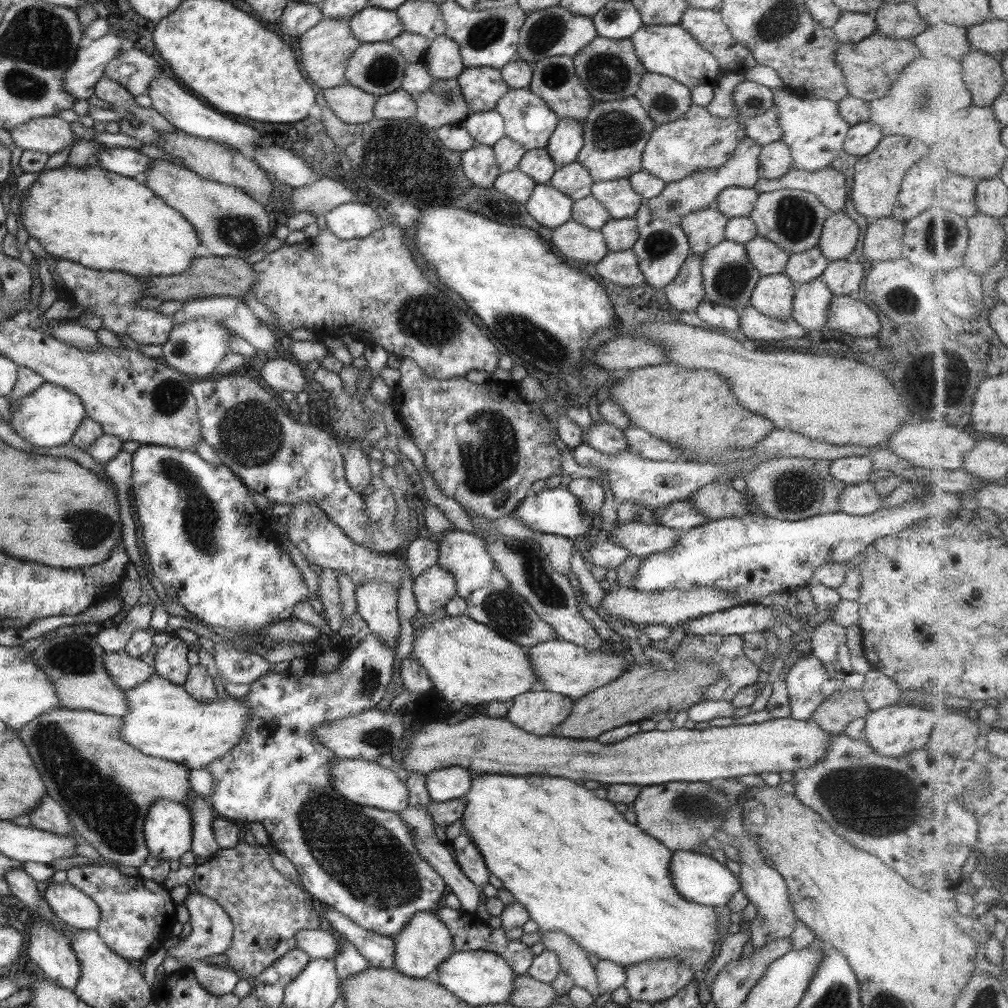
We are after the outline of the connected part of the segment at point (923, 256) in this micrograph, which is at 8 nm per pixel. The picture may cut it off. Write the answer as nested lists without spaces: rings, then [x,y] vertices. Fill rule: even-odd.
[[[930,206],[915,218],[905,221],[902,230],[902,258],[919,270],[949,272],[963,267],[968,251],[970,230],[968,219],[945,207]]]

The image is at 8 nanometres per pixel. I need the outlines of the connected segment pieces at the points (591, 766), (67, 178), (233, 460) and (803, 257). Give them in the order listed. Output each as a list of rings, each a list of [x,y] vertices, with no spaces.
[[[475,716],[461,722],[431,722],[421,725],[415,732],[409,734],[409,745],[401,750],[400,763],[407,773],[418,772],[423,776],[433,769],[461,767],[479,775],[483,773],[511,776],[549,775],[565,777],[572,781],[580,778],[608,785],[633,784],[643,787],[676,782],[708,783],[715,778],[726,779],[760,772],[793,772],[796,768],[815,764],[825,754],[831,737],[832,735],[823,732],[813,719],[793,720],[789,716],[769,719],[757,724],[709,727],[703,730],[674,727],[671,730],[658,731],[655,728],[636,732],[619,742],[601,744],[594,739],[537,736],[521,730],[506,718]]]
[[[100,167],[89,168],[55,168],[37,173],[33,183],[26,188],[27,192],[19,199],[19,214],[21,226],[27,232],[28,236],[35,238],[39,246],[52,256],[61,260],[70,260],[79,262],[81,266],[91,270],[100,271],[119,271],[133,277],[152,277],[152,276],[171,276],[183,272],[185,267],[195,255],[195,247],[198,244],[197,235],[193,227],[183,218],[179,212],[166,205],[154,192],[151,192],[140,179],[132,179],[126,176],[119,176],[113,172],[102,170]]]
[[[227,375],[219,380],[194,379],[191,396],[197,404],[199,434],[219,457],[223,466],[244,484],[248,490],[255,490],[263,498],[274,504],[293,505],[295,502],[313,502],[319,506],[328,519],[359,546],[368,546],[370,528],[366,525],[368,516],[363,508],[363,497],[354,492],[344,477],[344,458],[341,446],[334,438],[311,423],[303,424],[287,416],[285,407],[273,399],[260,381],[248,375]]]
[[[815,246],[797,254],[790,254],[784,268],[784,273],[797,286],[821,276],[827,263],[828,261],[824,259],[821,251]]]

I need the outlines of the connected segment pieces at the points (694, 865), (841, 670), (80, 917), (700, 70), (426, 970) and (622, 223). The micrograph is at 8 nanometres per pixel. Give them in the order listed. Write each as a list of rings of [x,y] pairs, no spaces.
[[[673,851],[669,864],[669,879],[673,889],[681,898],[689,903],[705,905],[705,907],[723,908],[731,896],[740,890],[740,884],[726,867],[711,857],[691,851]]]
[[[829,620],[812,628],[810,636],[810,654],[821,662],[827,675],[840,683],[849,674],[853,674],[850,654],[846,645],[844,628]]]
[[[50,882],[43,892],[43,901],[51,913],[67,928],[89,930],[98,926],[99,908],[88,896],[76,890],[71,884]]]
[[[679,25],[641,26],[630,36],[637,60],[646,72],[666,76],[695,88],[700,84],[713,85],[722,75],[718,62],[697,41]]]
[[[415,912],[407,924],[392,936],[394,970],[409,978],[428,978],[434,975],[435,967],[446,956],[453,953],[452,942],[447,927],[436,918],[434,913]]]
[[[609,219],[599,230],[610,252],[629,250],[638,239],[635,219]]]

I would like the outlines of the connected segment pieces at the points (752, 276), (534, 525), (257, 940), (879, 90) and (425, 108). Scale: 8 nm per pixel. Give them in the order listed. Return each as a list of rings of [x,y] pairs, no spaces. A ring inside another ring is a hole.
[[[724,240],[702,254],[700,273],[705,299],[738,310],[750,304],[751,293],[760,277],[757,269],[746,258],[744,245],[730,240]]]
[[[543,487],[543,490],[539,490],[537,494],[529,493],[528,496],[525,496],[525,499],[519,502],[519,506],[511,511],[510,515],[520,520],[525,528],[530,528],[531,531],[553,534],[573,540],[576,536],[585,533],[588,526],[596,524],[595,521],[586,522],[584,514],[580,511],[577,499],[571,495],[571,492],[567,491],[567,488],[565,490],[565,488],[555,487],[549,490],[549,488]]]
[[[237,843],[234,848],[217,850],[217,854],[195,867],[190,883],[192,891],[207,895],[229,916],[232,923],[232,937],[229,946],[222,952],[227,956],[224,967],[230,968],[240,980],[251,982],[288,950],[296,947],[294,934],[301,929],[317,929],[324,926],[318,916],[313,897],[285,879],[271,867],[269,852],[272,848],[257,844]]]
[[[877,32],[855,44],[836,41],[835,48],[834,61],[844,76],[848,94],[864,101],[887,96],[889,87],[900,77],[901,71],[921,56],[911,40],[890,39]]]
[[[455,78],[446,81],[434,79],[425,92],[413,98],[416,103],[413,117],[427,128],[462,125],[470,114]]]

